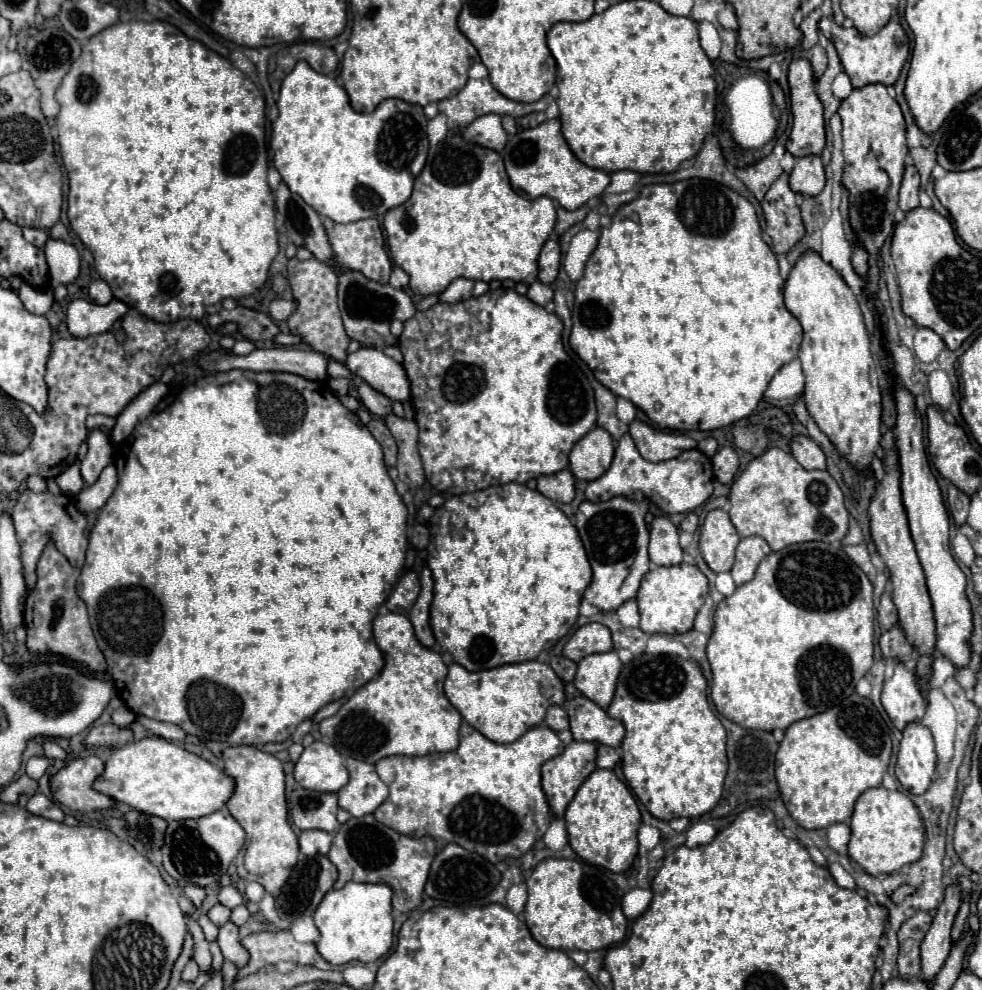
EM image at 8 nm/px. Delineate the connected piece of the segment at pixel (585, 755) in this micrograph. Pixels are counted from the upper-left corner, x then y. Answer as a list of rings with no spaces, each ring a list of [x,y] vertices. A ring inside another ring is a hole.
[[[570,742],[566,750],[542,766],[542,788],[554,816],[562,816],[580,784],[596,770],[596,744]]]

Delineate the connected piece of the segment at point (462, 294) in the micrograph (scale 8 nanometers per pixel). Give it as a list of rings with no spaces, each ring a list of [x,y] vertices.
[[[456,278],[442,294],[440,294],[440,300],[442,302],[460,302],[460,300],[466,300],[470,298],[472,294],[476,292],[476,296],[488,292],[488,284],[484,282],[478,282],[478,280],[464,280],[464,278]]]

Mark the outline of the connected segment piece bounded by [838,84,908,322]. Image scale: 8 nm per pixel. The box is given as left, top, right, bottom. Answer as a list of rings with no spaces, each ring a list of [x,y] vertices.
[[[868,84],[864,88],[854,90],[848,98],[842,100],[838,114],[842,118],[842,138],[844,138],[842,182],[850,190],[850,224],[856,232],[856,238],[870,254],[868,290],[874,298],[876,314],[884,322],[884,310],[876,298],[878,292],[876,252],[894,230],[898,190],[904,174],[904,158],[908,154],[906,122],[898,102],[890,98],[884,84]]]

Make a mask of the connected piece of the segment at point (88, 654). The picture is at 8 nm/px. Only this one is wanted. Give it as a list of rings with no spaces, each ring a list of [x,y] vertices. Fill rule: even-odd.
[[[46,544],[38,560],[36,572],[38,572],[38,582],[34,590],[28,594],[26,610],[24,610],[24,626],[28,630],[28,640],[26,640],[28,650],[38,654],[44,654],[44,652],[62,654],[70,660],[84,664],[92,672],[104,672],[106,660],[96,646],[96,640],[88,622],[86,604],[76,594],[76,580],[80,576],[80,570],[70,566],[66,556],[60,554],[54,544]]]

